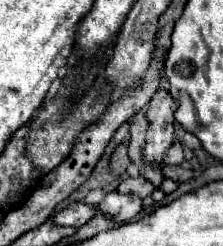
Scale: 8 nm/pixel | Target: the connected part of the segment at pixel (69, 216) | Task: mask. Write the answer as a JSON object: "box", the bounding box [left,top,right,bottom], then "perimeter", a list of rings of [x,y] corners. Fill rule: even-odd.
{"box":[52,202,94,228],"perimeter":[[[72,202],[68,208],[64,208],[62,212],[52,216],[52,222],[56,226],[72,226],[72,228],[80,228],[84,226],[92,216],[94,216],[94,208],[84,204],[84,202]]]}

